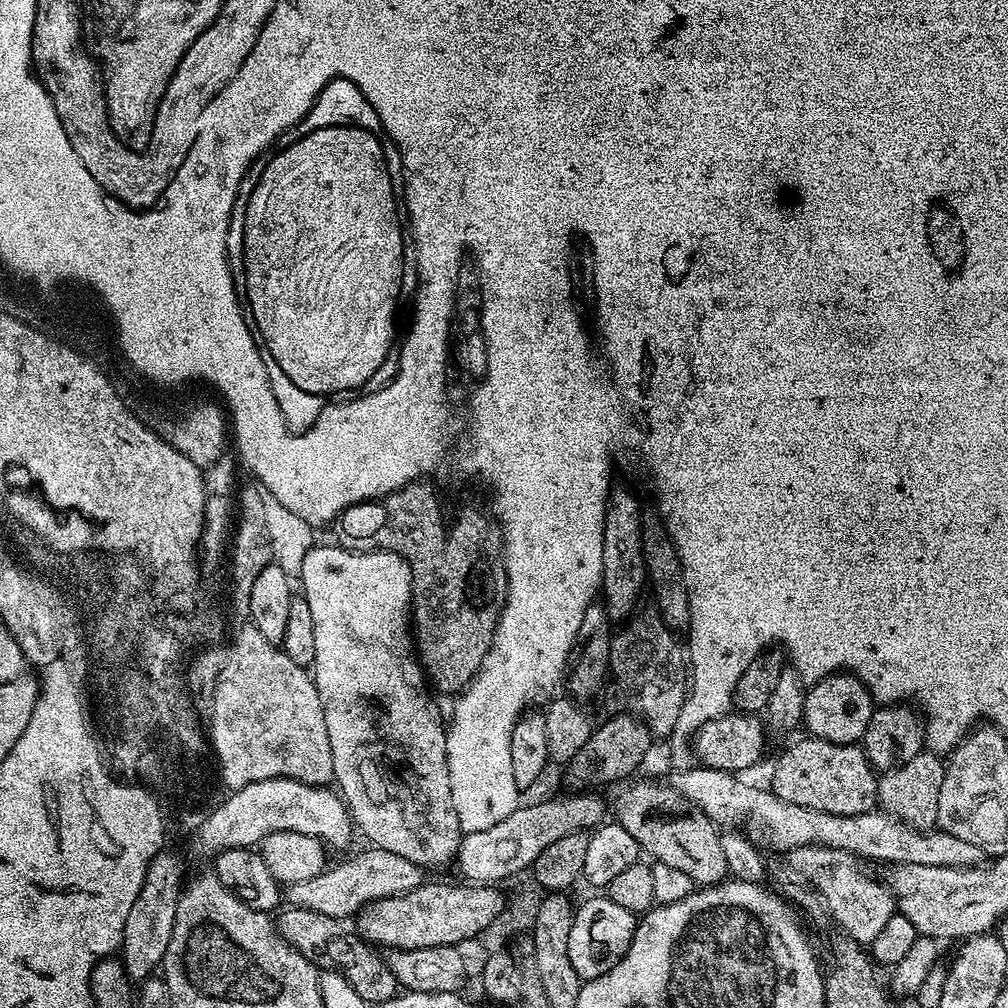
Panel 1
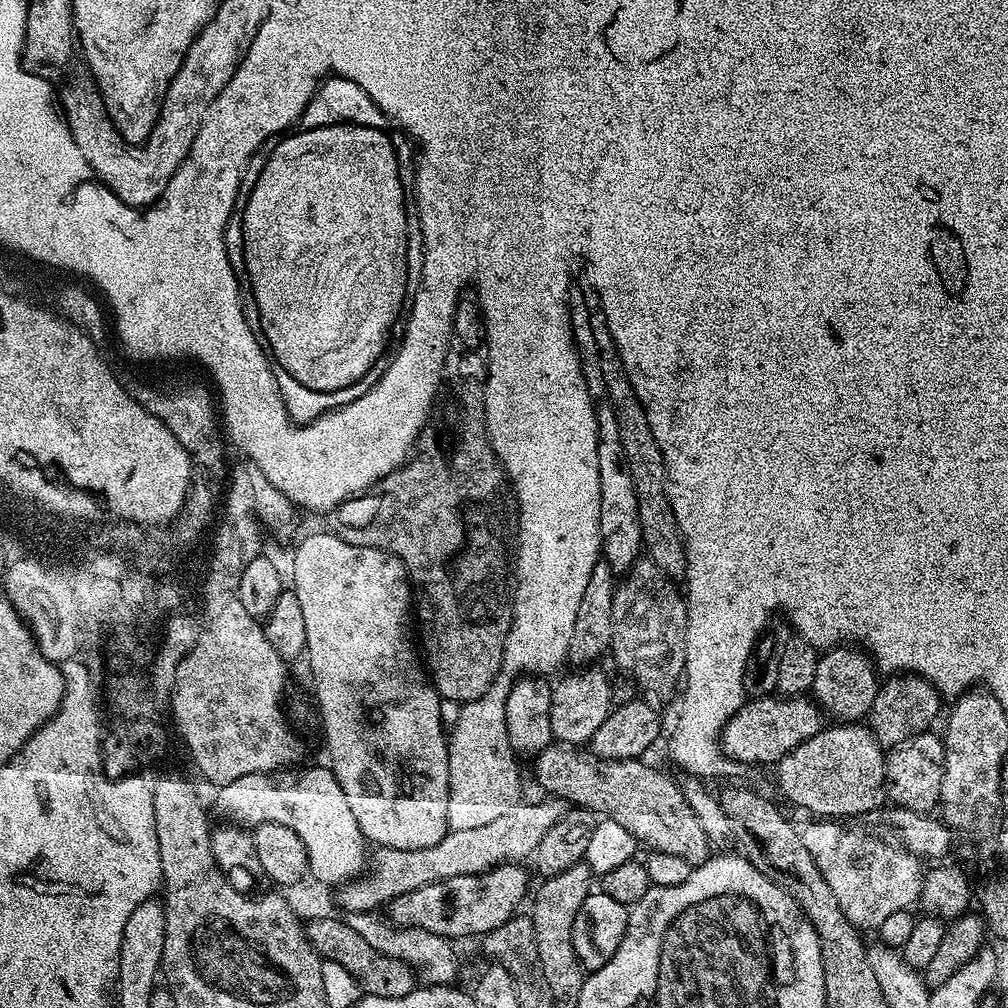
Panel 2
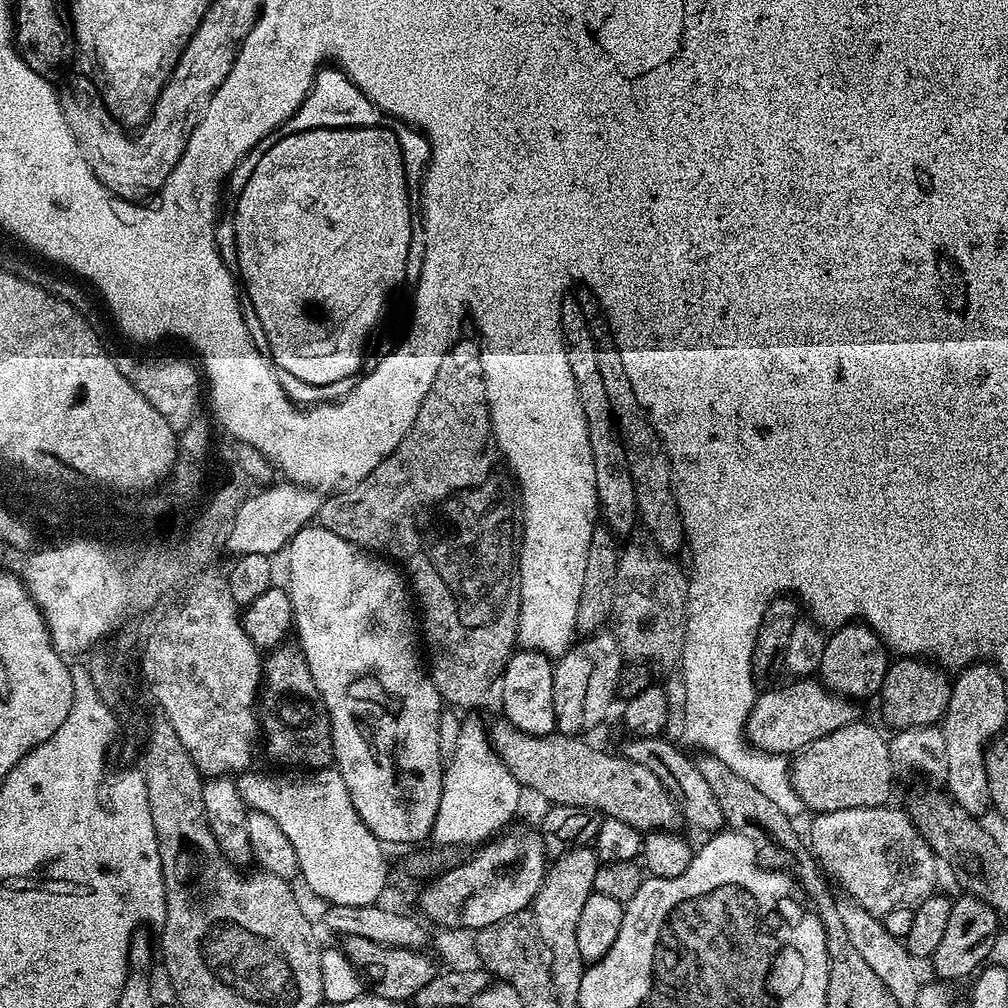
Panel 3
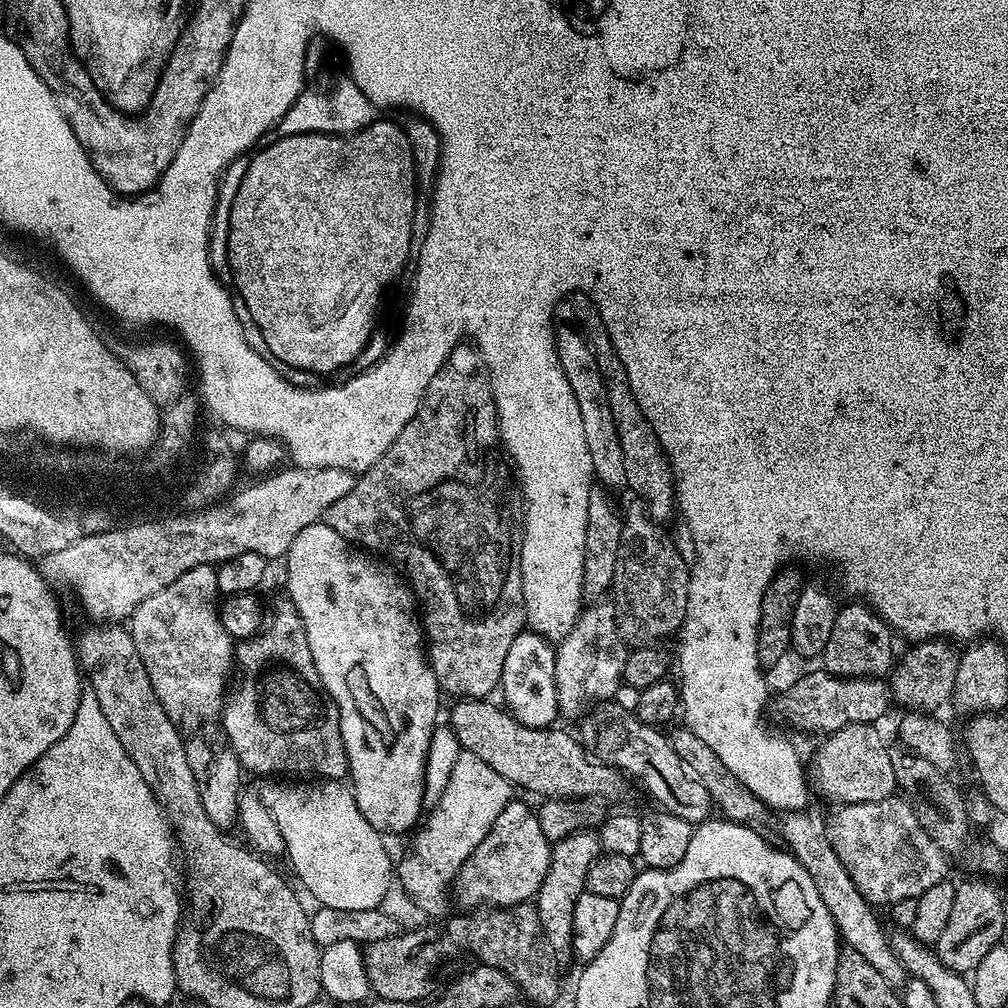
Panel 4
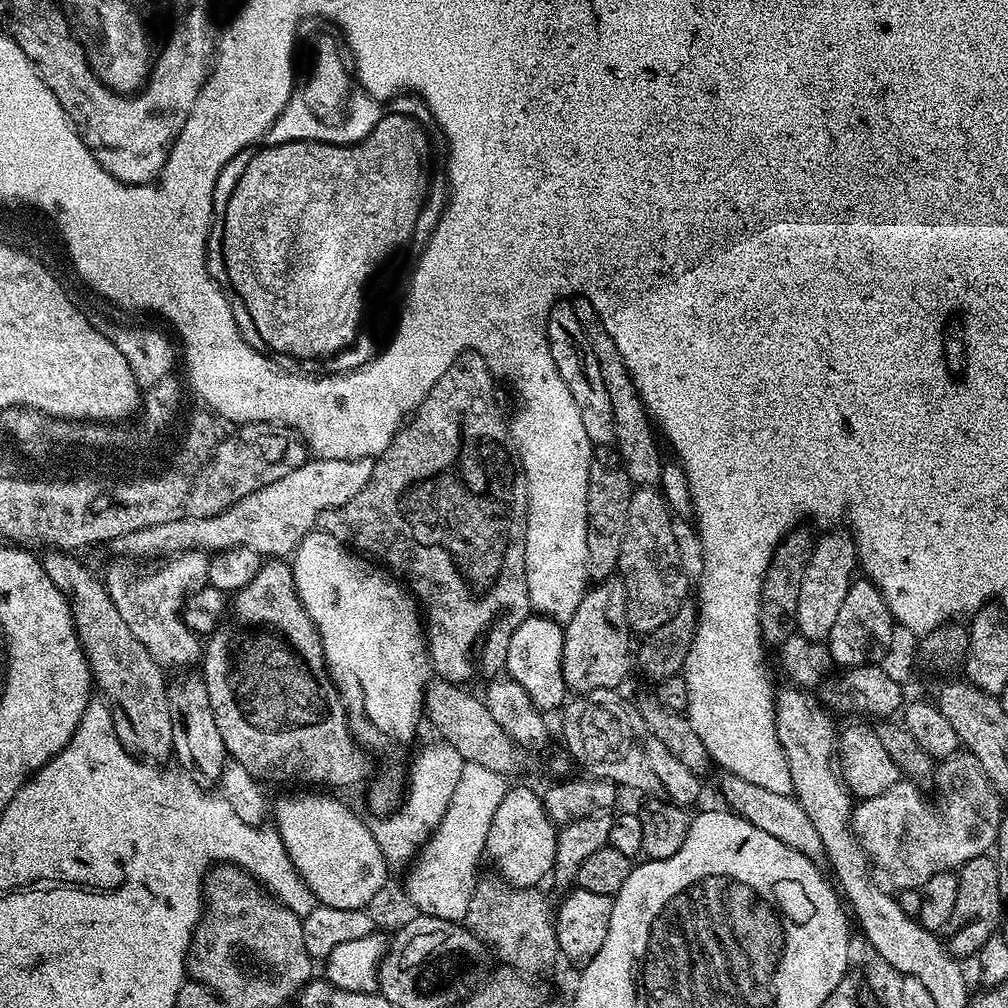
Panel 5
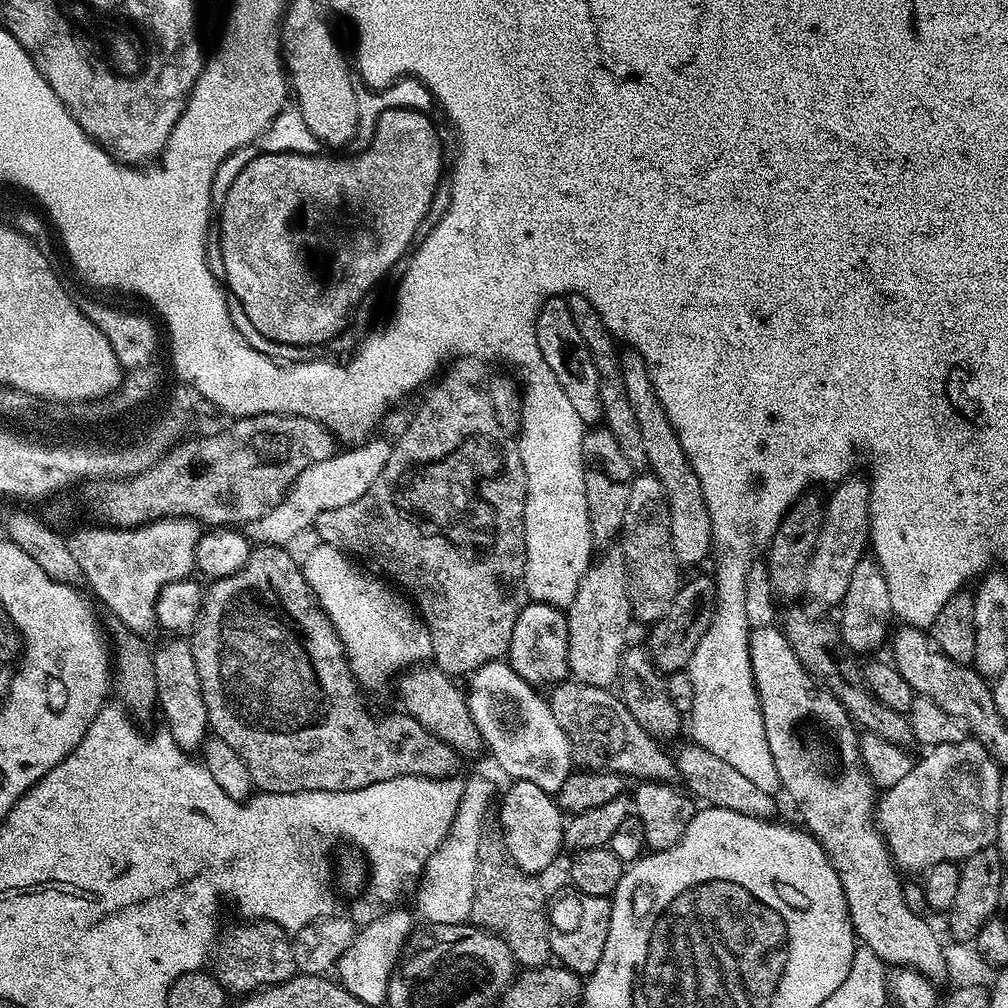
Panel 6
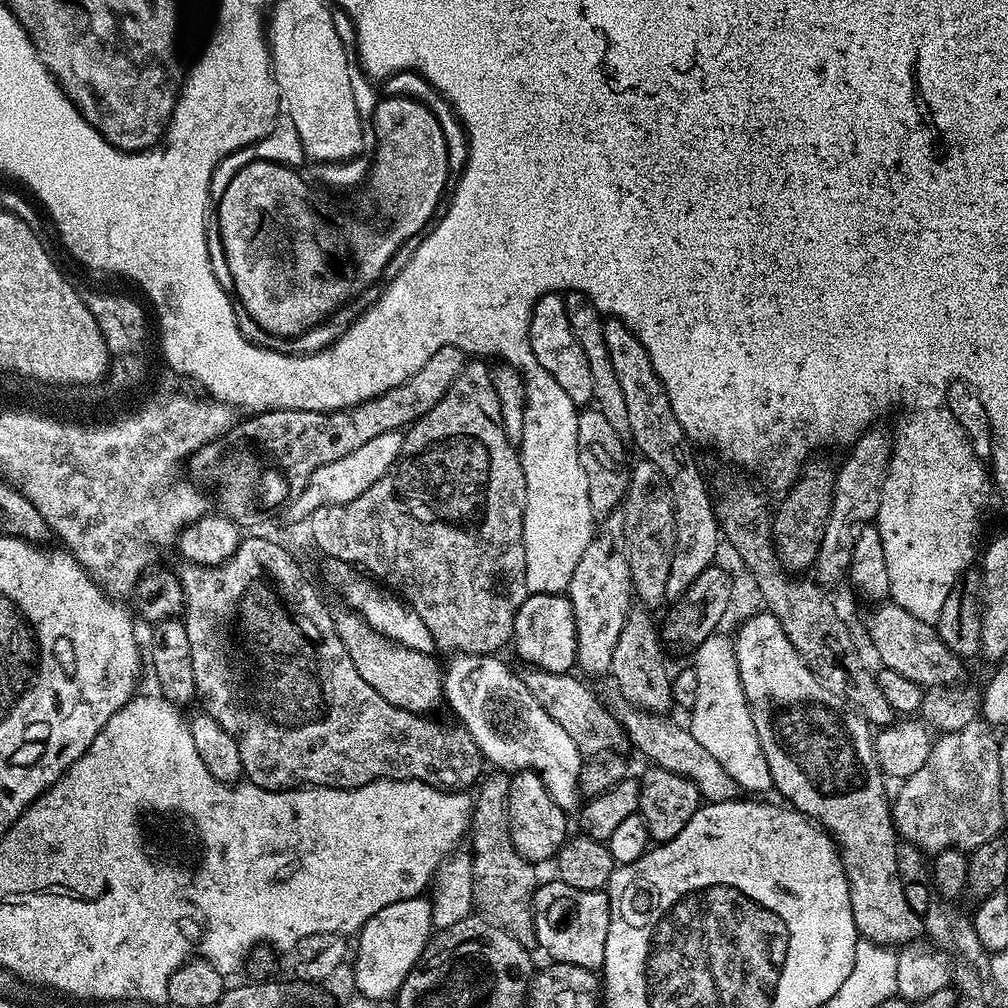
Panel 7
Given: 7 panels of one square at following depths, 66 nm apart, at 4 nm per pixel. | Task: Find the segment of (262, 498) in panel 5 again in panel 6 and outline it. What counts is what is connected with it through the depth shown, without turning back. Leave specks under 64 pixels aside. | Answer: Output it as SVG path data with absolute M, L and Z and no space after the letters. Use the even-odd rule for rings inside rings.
M370 438L357 443L349 447L352 448L349 452L340 450L322 462L314 462L314 466L306 466L306 470L298 474L282 499L263 518L251 522L251 539L260 544L291 545L295 536L302 535L307 528L309 531L315 525L322 510L338 510L338 506L346 506L349 502L354 502L354 498L362 498L362 494L366 494L366 490L374 486L378 474L382 474L386 461L390 458L392 444L376 439Z

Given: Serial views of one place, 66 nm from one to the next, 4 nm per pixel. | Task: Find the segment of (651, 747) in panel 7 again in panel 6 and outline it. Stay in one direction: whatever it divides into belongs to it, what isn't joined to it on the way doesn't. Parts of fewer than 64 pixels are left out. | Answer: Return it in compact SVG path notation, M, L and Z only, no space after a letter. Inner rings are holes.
M688 742L685 748L674 752L674 759L679 779L684 779L683 787L701 805L734 810L738 814L746 814L759 820L771 820L777 815L775 813L777 797L773 793L758 790L758 786L754 786L754 782L749 782L740 771L734 770L730 762L722 762L718 754L710 754L710 750L706 750L701 744Z

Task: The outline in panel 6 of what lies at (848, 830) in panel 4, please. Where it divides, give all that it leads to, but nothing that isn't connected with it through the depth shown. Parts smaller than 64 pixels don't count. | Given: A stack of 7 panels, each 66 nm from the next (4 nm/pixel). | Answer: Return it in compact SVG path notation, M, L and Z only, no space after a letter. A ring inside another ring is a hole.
M971 738L937 744L925 752L902 782L883 789L874 813L893 861L905 873L923 874L938 862L963 862L974 850L996 843L1001 765Z

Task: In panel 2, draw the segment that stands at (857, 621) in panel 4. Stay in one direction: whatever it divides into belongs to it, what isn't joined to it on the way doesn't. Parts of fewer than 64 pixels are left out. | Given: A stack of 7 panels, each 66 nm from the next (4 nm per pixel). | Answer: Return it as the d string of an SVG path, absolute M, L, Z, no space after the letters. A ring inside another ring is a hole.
M837 646L825 651L817 662L817 673L810 691L825 717L841 725L855 724L871 717L874 698L878 698L882 680L867 651L856 646ZM877 676L877 677L876 677Z

